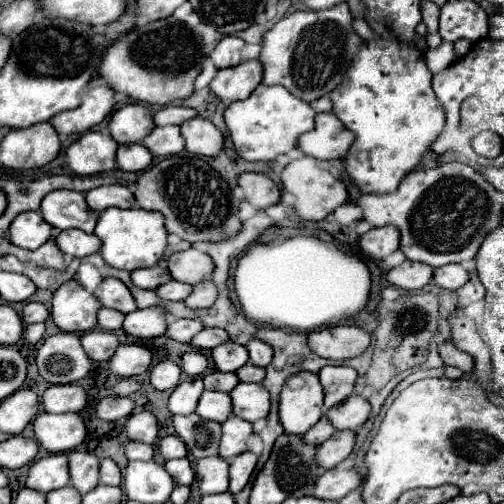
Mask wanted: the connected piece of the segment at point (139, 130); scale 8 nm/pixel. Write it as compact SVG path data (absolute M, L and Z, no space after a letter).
M142 103L124 105L114 111L108 131L116 143L142 143L142 139L152 133L156 125L152 123L152 111Z

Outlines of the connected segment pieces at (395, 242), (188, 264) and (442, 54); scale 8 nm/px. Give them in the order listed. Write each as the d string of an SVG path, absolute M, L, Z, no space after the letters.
M394 225L370 229L360 237L360 247L372 259L384 259L400 245L400 231Z
M190 247L186 251L174 253L168 259L168 271L172 273L172 277L176 281L196 285L204 279L210 279L212 271L214 271L214 261L208 253Z
M442 41L442 45L438 45L436 49L426 51L426 65L432 73L440 73L442 69L452 65L454 61L456 61L456 49L448 41Z

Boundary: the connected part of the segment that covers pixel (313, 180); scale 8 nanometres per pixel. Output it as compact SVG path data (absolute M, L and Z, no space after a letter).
M302 157L286 165L286 169L282 171L282 187L296 197L294 209L306 221L322 221L336 207L348 201L346 185L340 179L336 179L330 171L322 169L314 157Z

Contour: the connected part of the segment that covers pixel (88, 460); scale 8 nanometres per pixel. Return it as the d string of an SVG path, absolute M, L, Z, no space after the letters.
M70 451L68 459L70 459L72 485L82 495L92 491L100 483L100 477L98 477L100 459L94 453L88 453L88 451Z

